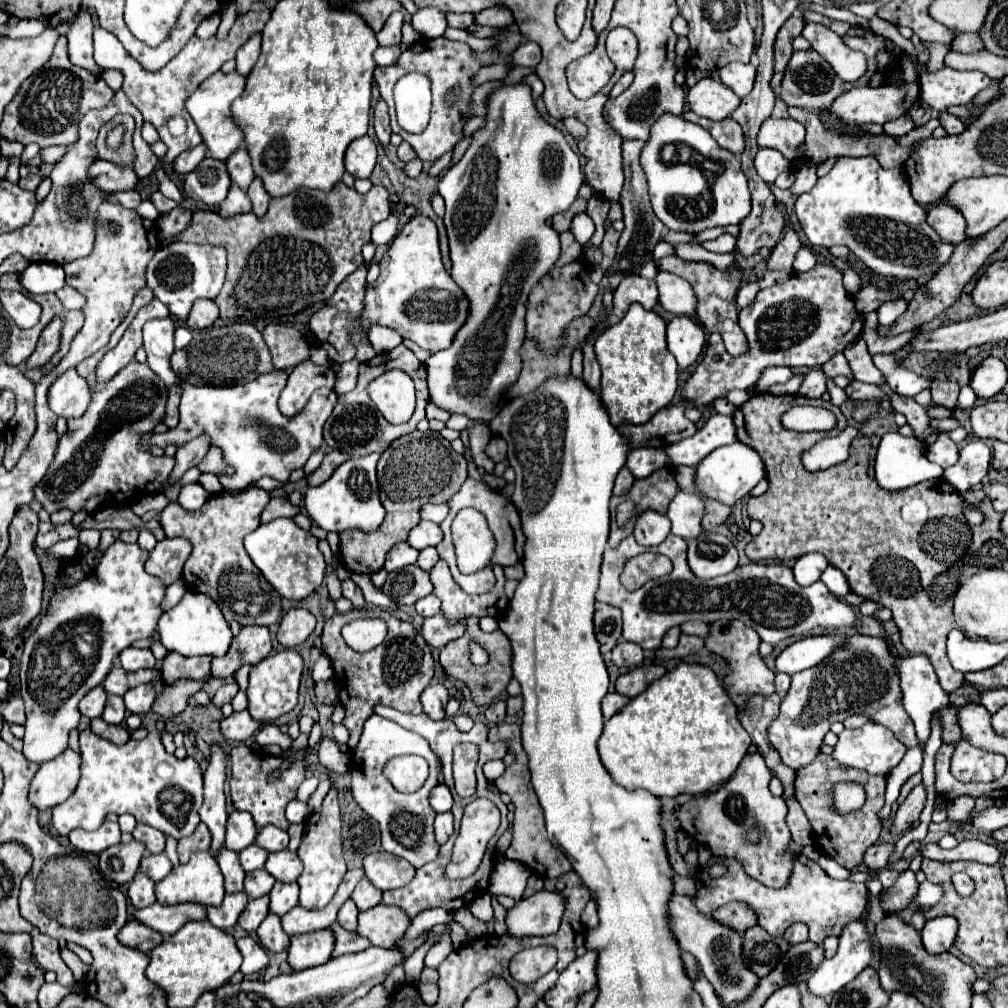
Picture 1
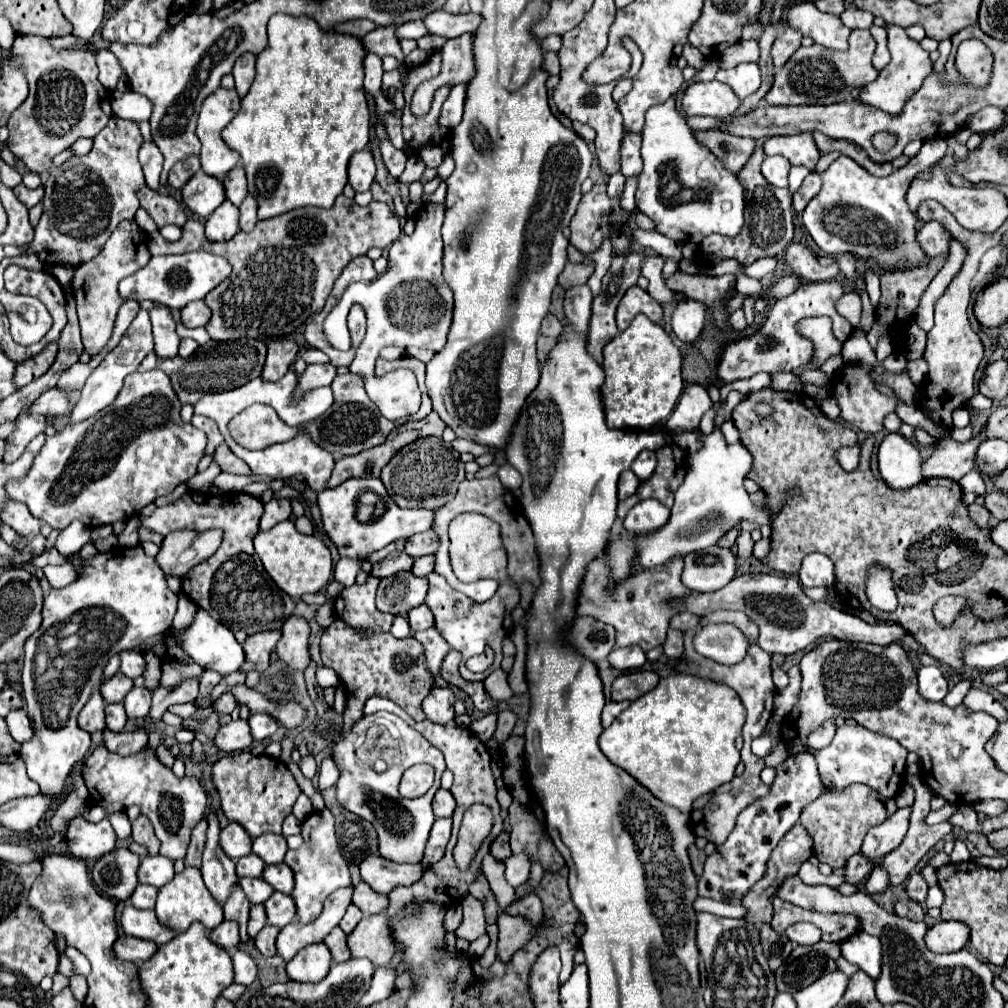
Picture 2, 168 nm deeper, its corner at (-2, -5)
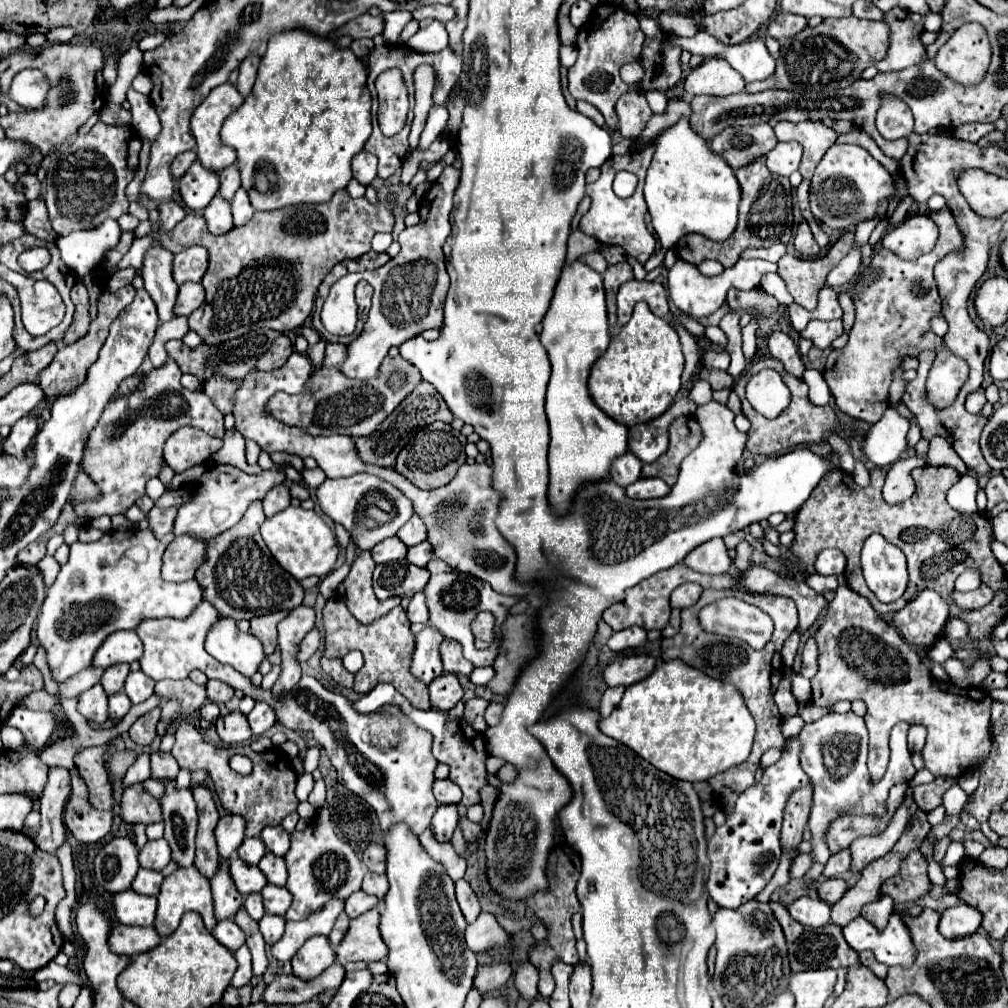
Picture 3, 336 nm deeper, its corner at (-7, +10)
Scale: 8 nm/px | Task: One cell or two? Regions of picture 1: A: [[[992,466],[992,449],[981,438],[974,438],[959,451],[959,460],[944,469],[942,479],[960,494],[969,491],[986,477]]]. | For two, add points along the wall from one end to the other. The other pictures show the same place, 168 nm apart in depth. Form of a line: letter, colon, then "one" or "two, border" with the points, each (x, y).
A: one

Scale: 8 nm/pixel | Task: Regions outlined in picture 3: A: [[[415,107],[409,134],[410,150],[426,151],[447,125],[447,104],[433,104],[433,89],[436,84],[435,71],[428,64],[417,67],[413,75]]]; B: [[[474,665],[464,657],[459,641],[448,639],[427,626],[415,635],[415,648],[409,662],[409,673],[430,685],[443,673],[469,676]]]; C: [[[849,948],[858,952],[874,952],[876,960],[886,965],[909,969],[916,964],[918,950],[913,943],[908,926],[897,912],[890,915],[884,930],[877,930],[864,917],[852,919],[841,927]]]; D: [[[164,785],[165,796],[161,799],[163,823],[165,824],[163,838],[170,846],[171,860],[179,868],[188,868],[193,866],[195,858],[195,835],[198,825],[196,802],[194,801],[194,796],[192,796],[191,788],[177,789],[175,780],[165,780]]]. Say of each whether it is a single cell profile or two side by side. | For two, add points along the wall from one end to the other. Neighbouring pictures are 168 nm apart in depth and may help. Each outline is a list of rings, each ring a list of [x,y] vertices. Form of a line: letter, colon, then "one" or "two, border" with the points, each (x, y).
A: two, border (433, 104), (429, 109), (427, 119), (419, 134), (417, 147)
B: two, border (444, 637), (439, 644), (438, 650), (442, 668), (445, 671)
C: one
D: one

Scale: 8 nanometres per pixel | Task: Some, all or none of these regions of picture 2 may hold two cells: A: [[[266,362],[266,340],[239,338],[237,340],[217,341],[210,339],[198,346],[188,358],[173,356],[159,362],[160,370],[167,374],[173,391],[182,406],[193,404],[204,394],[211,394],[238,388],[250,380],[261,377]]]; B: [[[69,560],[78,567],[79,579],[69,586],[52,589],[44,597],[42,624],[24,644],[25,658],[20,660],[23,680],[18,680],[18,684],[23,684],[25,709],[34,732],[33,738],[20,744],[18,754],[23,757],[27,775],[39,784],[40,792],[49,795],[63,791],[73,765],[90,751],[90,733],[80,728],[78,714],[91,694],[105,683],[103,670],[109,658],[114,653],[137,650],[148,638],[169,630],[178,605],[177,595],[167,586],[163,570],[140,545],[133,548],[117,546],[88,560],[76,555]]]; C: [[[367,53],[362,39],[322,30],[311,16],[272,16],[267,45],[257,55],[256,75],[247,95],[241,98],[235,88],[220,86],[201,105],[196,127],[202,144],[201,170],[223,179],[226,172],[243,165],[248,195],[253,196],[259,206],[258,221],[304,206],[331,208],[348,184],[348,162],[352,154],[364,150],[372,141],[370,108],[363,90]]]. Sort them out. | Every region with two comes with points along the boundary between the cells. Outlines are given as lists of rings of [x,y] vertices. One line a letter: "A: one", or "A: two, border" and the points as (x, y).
A: one
B: one
C: two, border (242, 98), (239, 103), (239, 109), (221, 130), (222, 139), (240, 156), (241, 163)

